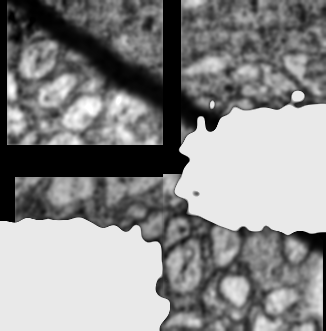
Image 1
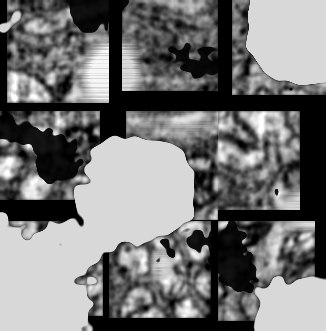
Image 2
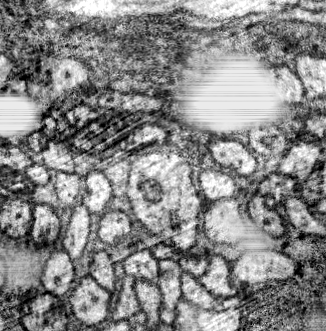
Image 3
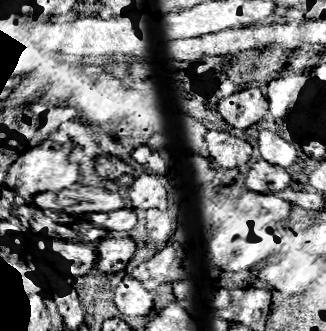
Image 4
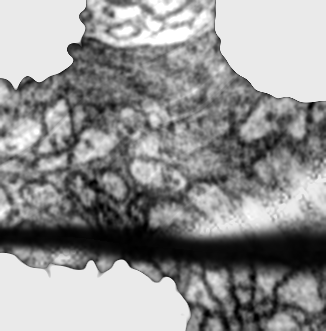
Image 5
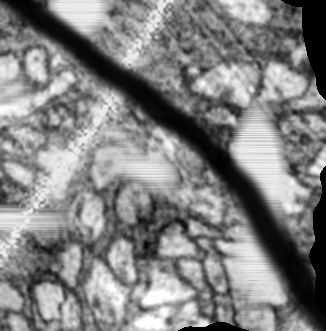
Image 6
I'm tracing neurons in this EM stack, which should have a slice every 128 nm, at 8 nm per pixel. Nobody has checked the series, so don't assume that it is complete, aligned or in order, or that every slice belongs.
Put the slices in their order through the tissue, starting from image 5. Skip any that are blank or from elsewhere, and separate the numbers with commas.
5, 6, 2, 1, 3, 4

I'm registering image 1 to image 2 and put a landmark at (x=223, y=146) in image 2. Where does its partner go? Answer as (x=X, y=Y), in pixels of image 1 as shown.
(x=271, y=93)

